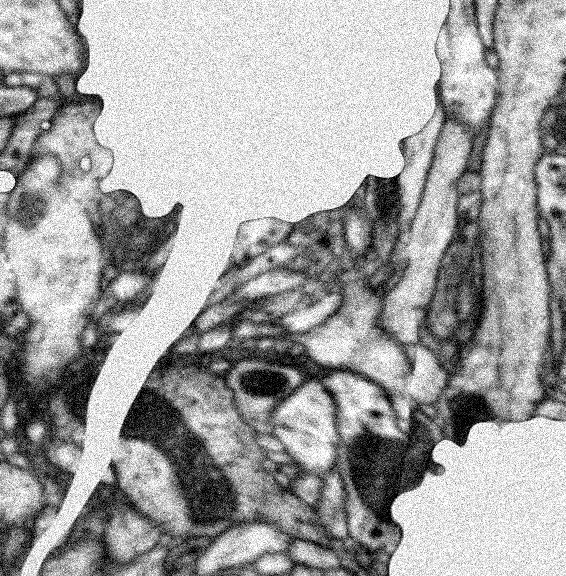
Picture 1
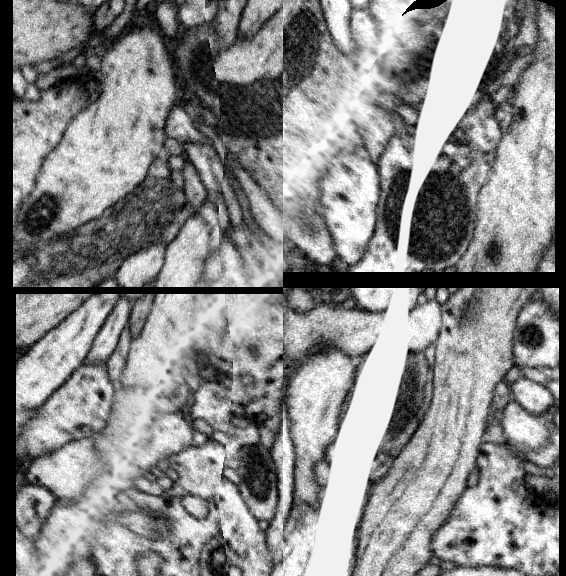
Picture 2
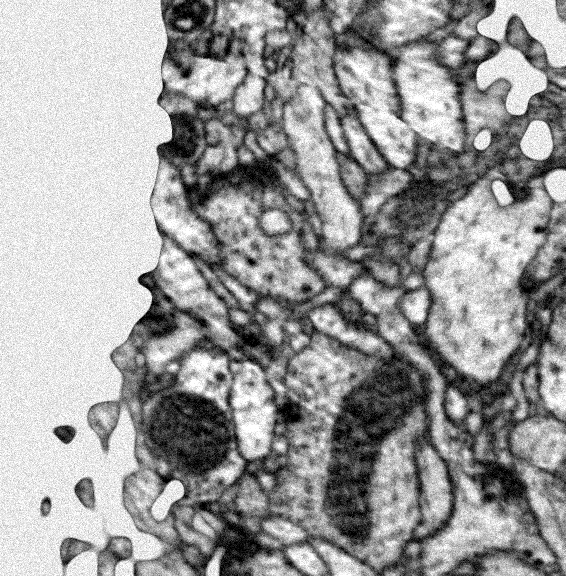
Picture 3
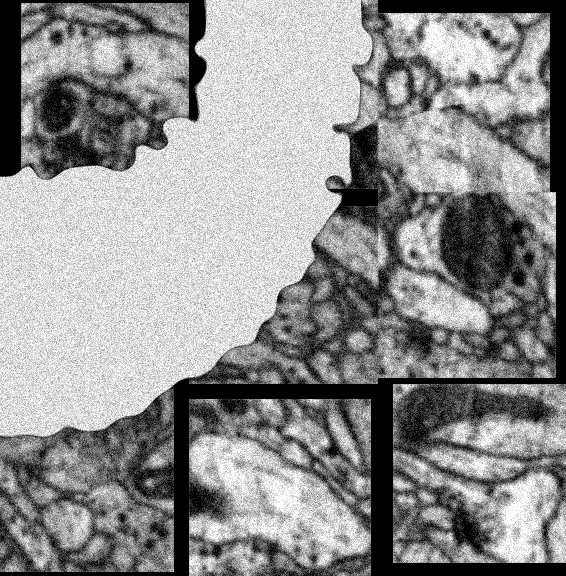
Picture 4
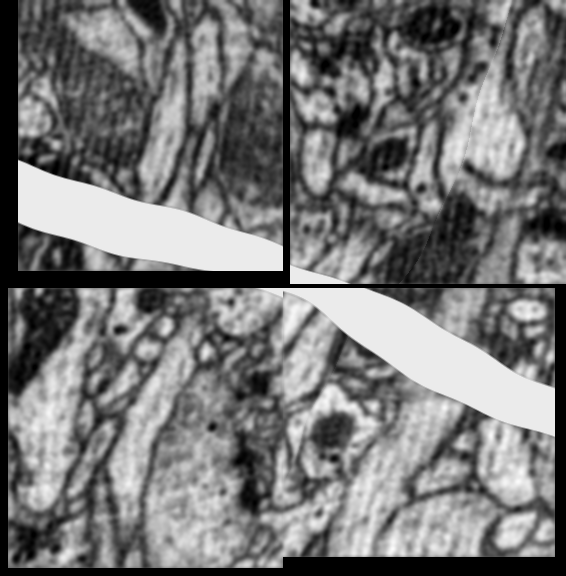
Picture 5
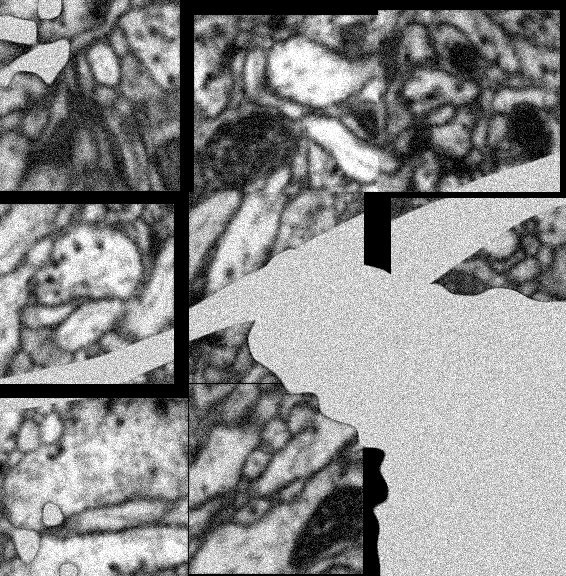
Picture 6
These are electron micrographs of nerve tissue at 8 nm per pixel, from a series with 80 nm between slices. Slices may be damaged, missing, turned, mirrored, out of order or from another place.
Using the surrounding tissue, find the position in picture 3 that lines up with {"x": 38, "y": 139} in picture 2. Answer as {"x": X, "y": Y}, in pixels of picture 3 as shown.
{"x": 565, "y": 215}

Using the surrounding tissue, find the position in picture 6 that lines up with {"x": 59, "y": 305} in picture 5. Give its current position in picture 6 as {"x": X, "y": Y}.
{"x": 347, "y": 503}

